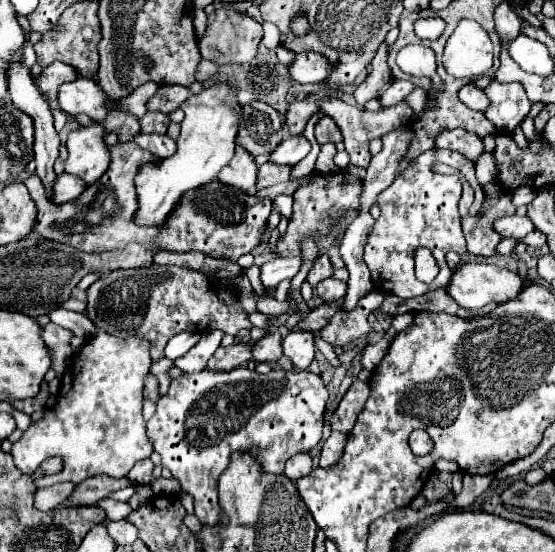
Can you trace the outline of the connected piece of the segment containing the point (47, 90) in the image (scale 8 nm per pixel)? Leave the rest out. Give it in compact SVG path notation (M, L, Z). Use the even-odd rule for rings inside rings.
M55 61L47 67L43 67L41 75L35 77L35 83L37 87L41 89L41 93L47 97L47 99L57 99L57 89L59 85L71 81L71 79L77 79L77 71L67 65L67 63L61 63L61 61Z

